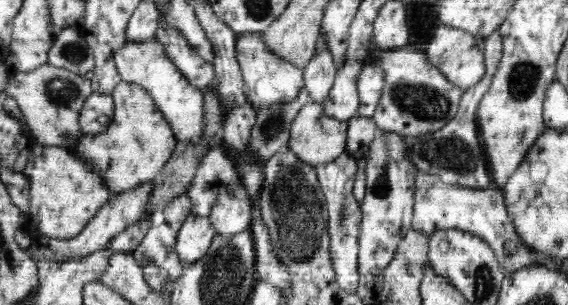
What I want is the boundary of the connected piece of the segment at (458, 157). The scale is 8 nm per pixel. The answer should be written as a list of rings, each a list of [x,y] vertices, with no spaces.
[[[496,29],[485,39],[484,55],[486,57],[486,74],[472,89],[462,92],[459,100],[459,109],[456,116],[440,130],[432,131],[424,136],[405,135],[403,142],[409,148],[409,161],[418,170],[426,174],[438,175],[445,183],[464,187],[467,189],[492,189],[494,188],[487,170],[485,170],[484,150],[481,149],[480,141],[477,140],[477,126],[475,114],[477,104],[486,94],[491,83],[491,78],[496,72],[502,57],[502,35]]]

